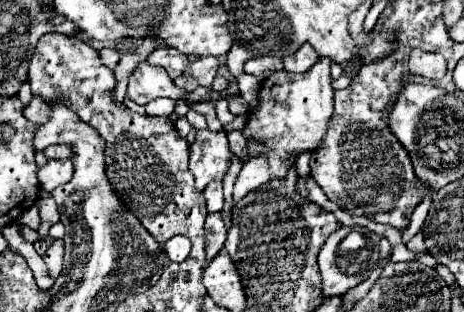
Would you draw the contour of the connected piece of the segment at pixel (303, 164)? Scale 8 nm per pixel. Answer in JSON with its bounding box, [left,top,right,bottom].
[297,151,311,197]

